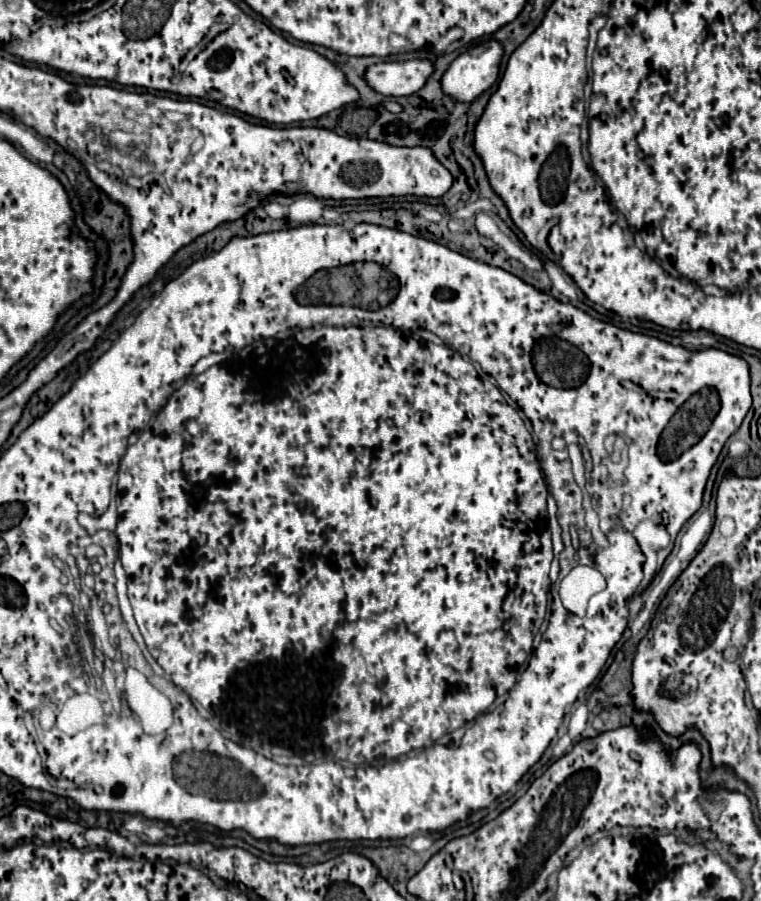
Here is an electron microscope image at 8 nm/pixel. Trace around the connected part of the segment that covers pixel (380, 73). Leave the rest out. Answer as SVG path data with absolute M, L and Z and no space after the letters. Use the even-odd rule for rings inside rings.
M429 59L385 61L367 69L367 83L383 95L403 97L417 93L433 75L435 65Z

